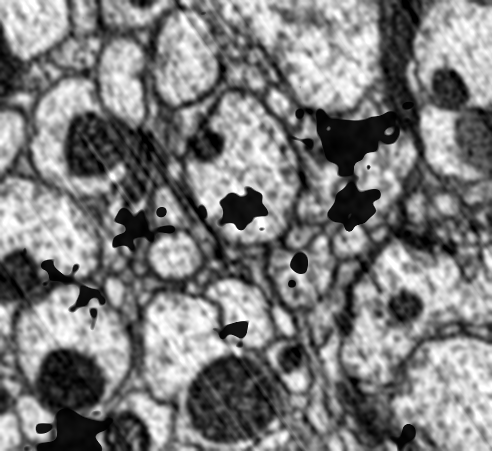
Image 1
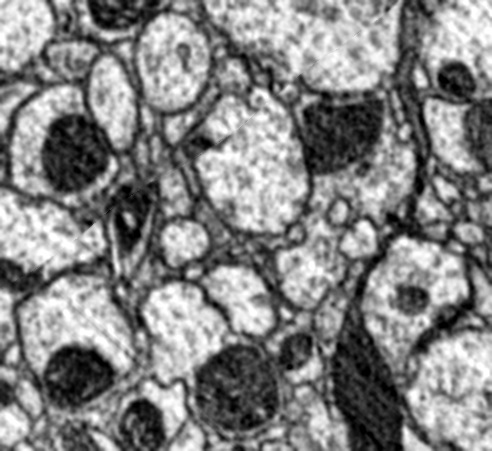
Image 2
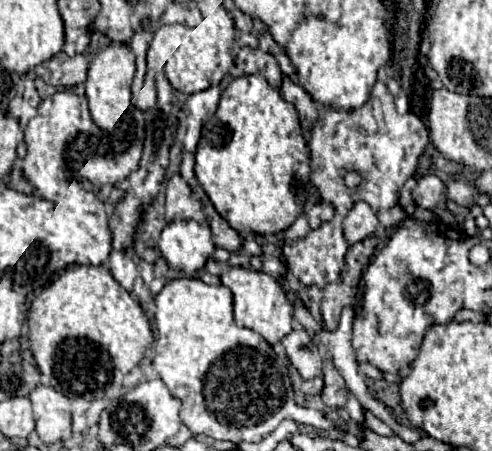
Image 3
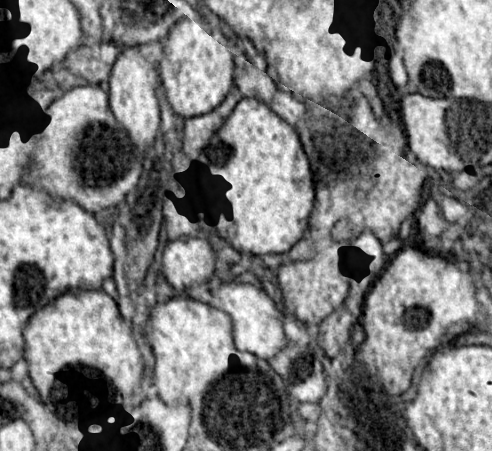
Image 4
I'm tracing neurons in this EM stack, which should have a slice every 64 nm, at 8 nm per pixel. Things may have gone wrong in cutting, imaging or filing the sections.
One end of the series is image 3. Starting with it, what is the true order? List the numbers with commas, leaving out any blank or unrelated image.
3, 1, 4, 2

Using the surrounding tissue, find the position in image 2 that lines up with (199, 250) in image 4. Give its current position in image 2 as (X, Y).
(195, 233)

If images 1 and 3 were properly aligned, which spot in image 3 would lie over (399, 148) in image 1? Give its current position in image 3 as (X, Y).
(410, 134)

